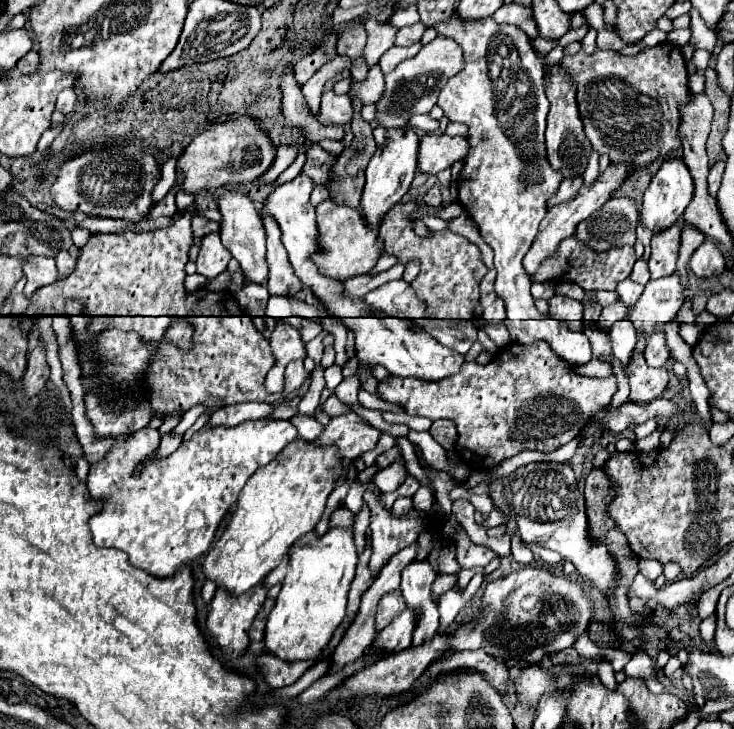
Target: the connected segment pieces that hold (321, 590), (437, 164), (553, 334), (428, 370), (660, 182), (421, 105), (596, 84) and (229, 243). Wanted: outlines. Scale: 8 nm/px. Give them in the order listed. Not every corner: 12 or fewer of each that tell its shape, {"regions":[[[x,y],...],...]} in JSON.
{"regions":[[[353,530],[293,544],[269,654],[313,660],[345,618]],[[425,134],[419,170],[437,174],[471,150],[461,136]],[[505,320],[513,342],[545,340],[571,364],[587,364],[591,346],[565,322]],[[341,318],[359,362],[437,382],[461,354],[401,318]],[[683,160],[663,162],[643,194],[653,234],[683,216],[693,194]],[[439,34],[385,74],[377,124],[405,128],[427,114],[463,68]],[[679,46],[563,56],[597,154],[633,174],[681,146]],[[239,192],[219,200],[221,242],[245,278],[269,276],[265,228]]]}

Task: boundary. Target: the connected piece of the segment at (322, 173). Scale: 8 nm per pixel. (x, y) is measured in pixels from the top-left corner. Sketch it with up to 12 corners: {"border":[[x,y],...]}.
{"border":[[319,144],[307,146],[301,174],[315,184],[327,180],[335,156]]}

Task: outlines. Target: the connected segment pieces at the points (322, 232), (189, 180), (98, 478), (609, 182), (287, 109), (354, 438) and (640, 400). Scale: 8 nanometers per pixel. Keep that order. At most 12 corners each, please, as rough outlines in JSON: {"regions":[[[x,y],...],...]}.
{"regions":[[[317,206],[311,262],[347,280],[379,260],[377,230],[359,210]],[[249,116],[215,124],[177,158],[179,190],[253,182],[275,158]],[[289,420],[203,426],[135,464],[143,428],[89,468],[95,546],[155,578],[209,550]],[[611,164],[571,202],[547,212],[523,258],[529,276],[623,184]],[[293,72],[283,74],[287,128],[309,142],[343,138],[343,128],[321,126]],[[355,412],[333,418],[317,446],[355,460],[373,450],[379,430]],[[645,336],[629,364],[629,400],[649,404],[669,382],[665,368],[643,358]]]}

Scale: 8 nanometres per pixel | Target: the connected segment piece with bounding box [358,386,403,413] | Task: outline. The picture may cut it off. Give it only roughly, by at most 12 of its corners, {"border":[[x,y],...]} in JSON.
{"border":[[362,386],[358,400],[362,406],[381,412],[400,413],[403,409],[369,394]]}

